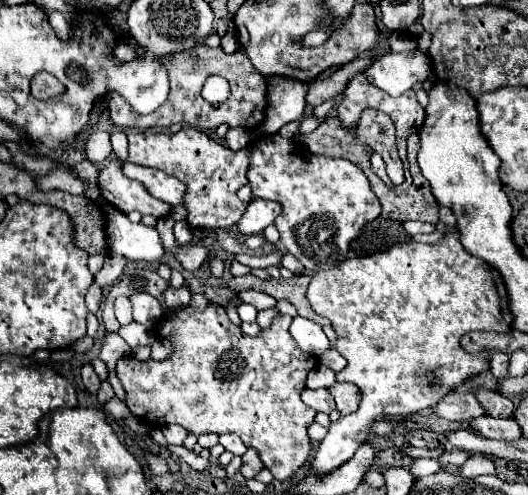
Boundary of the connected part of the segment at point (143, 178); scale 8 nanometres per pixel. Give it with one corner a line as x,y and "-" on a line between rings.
129,161
123,163
123,175
131,177
139,183
143,183
143,187
157,199
169,203
169,205
179,205
181,197
185,193
185,187
181,181
177,181
175,177
159,171
159,169
151,169
151,167
143,167
143,165
133,165

